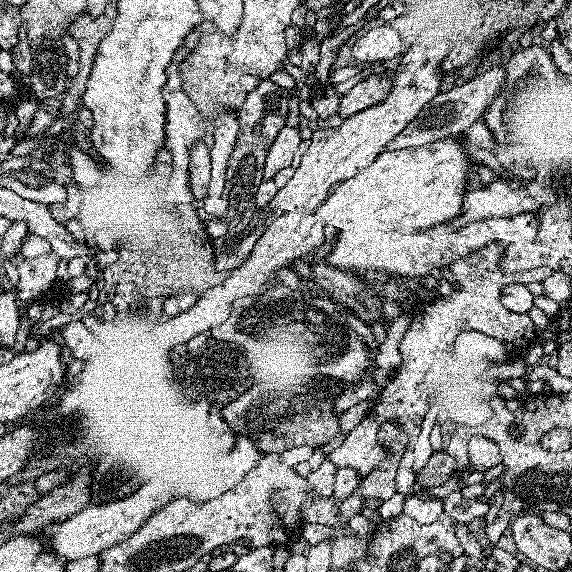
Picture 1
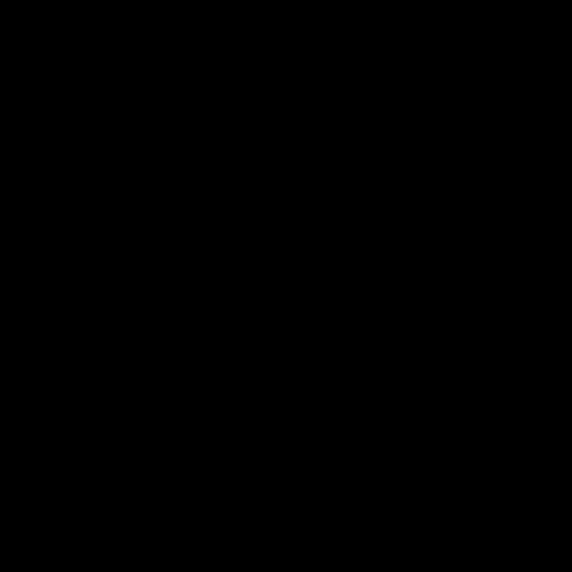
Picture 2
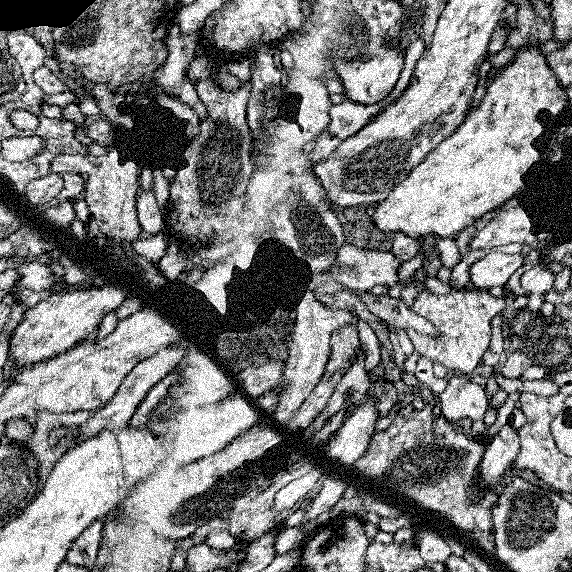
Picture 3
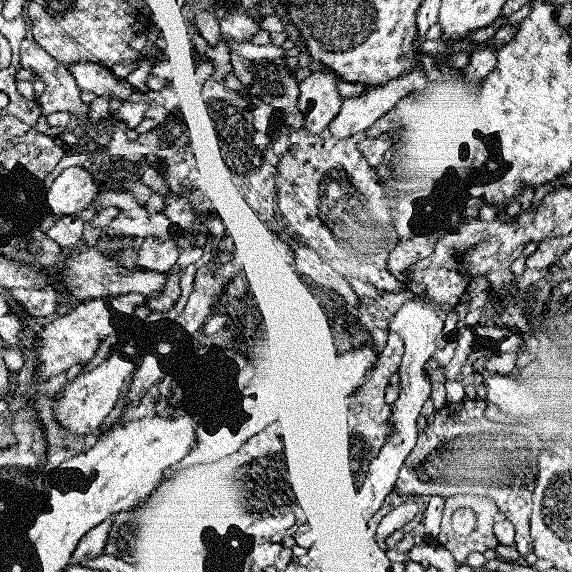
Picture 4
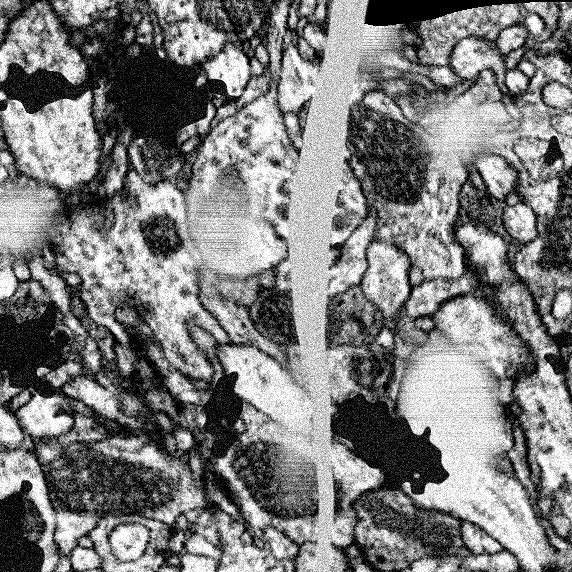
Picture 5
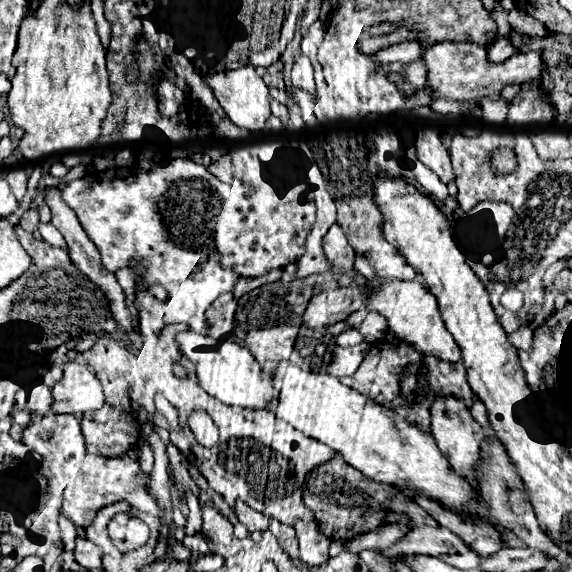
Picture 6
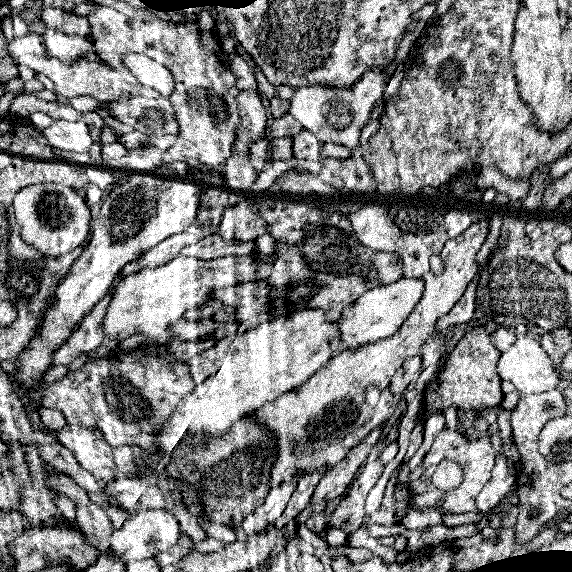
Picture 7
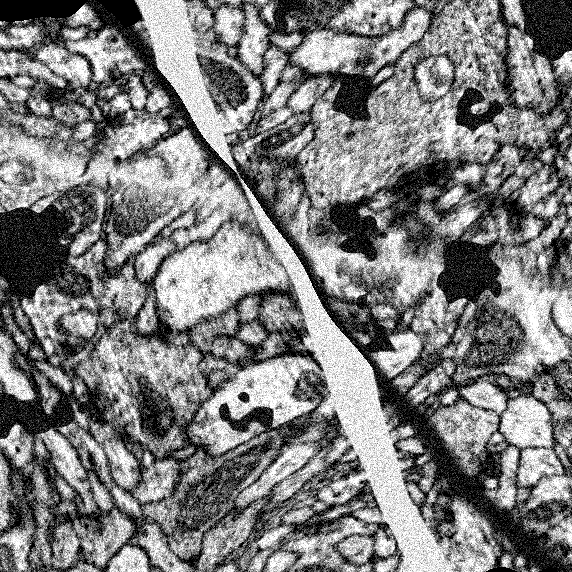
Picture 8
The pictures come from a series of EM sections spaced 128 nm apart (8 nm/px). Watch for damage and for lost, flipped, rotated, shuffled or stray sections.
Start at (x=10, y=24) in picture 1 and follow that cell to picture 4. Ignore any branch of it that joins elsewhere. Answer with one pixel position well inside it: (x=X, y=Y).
(x=61, y=95)

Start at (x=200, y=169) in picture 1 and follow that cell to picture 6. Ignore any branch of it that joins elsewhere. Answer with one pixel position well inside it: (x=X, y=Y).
(x=457, y=71)

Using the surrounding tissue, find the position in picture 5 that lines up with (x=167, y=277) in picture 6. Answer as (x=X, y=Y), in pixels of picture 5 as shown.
(x=140, y=295)

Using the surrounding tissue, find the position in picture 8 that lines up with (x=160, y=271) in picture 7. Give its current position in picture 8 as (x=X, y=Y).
(x=170, y=259)

